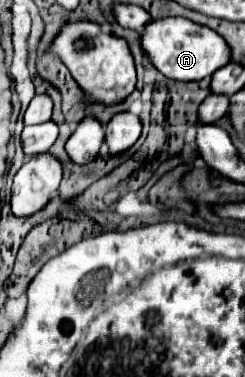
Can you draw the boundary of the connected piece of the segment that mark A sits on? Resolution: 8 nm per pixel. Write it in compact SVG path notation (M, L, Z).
M165 17L151 21L139 33L139 43L149 61L169 79L201 81L229 63L229 47L223 37L205 25L197 25L185 17Z

